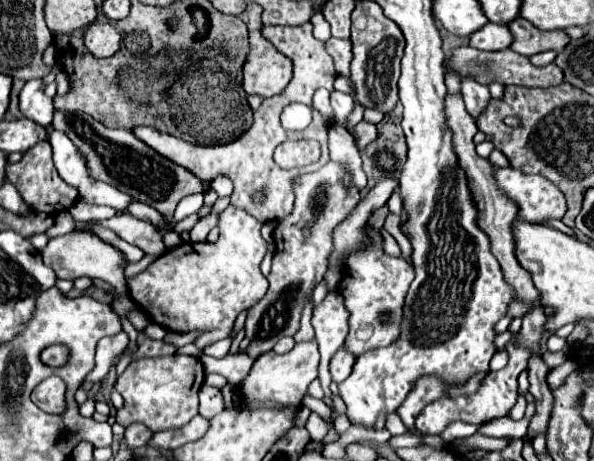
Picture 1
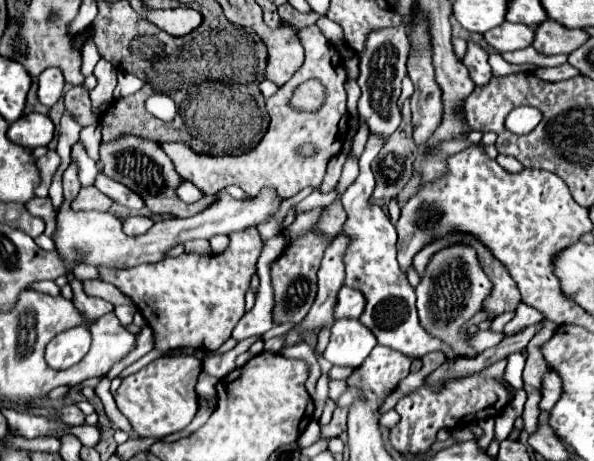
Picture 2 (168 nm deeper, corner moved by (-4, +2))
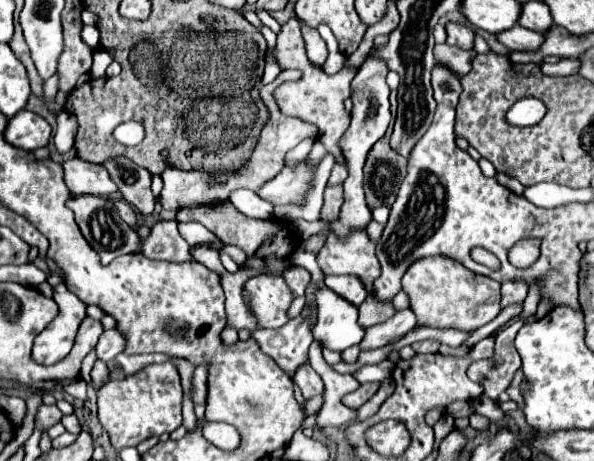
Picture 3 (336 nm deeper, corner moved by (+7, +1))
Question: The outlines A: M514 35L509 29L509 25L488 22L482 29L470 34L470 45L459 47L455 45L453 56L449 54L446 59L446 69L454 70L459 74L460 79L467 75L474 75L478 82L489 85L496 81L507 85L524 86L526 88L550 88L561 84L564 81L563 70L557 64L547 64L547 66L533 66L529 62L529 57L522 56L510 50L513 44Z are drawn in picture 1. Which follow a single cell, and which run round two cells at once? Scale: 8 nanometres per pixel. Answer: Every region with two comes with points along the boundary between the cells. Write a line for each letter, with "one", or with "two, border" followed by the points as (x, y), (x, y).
A: two, border (470, 46), (488, 51), (509, 48)

